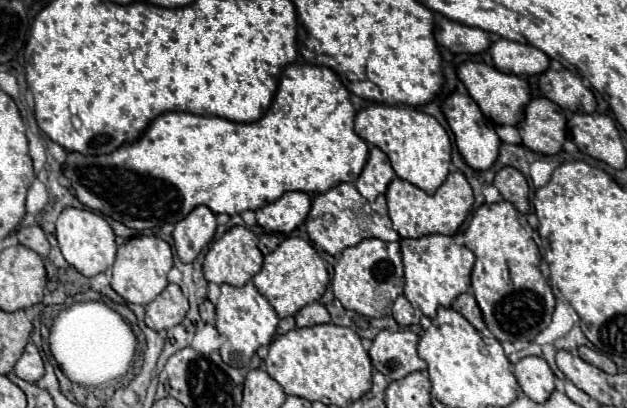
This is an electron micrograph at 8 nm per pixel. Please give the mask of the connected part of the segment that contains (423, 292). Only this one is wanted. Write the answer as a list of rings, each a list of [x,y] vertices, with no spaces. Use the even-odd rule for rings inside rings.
[[[429,234],[421,238],[401,238],[399,244],[405,266],[405,298],[417,304],[429,318],[435,316],[439,306],[449,308],[459,294],[469,290],[469,276],[475,264],[475,254],[469,248],[457,244],[453,236]]]

